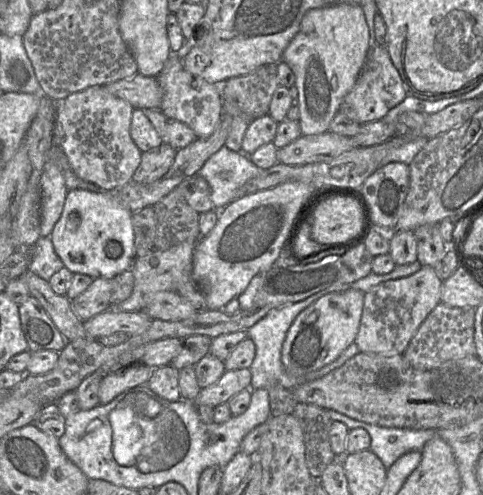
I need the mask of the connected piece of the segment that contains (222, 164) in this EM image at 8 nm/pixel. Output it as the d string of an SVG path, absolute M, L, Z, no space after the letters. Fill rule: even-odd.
M223 145L196 174L209 183L214 210L222 210L241 198L240 188L262 170L243 152L232 151Z

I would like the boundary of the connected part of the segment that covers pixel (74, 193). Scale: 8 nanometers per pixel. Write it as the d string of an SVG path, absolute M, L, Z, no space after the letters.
M69 190L50 239L56 254L68 270L94 279L113 279L129 269L136 257L132 212L110 192Z

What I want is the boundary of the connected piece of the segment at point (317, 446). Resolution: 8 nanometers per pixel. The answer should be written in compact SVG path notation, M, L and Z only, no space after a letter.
M300 403L294 407L295 416L303 429L306 465L311 476L320 479L325 468L339 458L331 449L329 428L332 419L327 409L314 404Z

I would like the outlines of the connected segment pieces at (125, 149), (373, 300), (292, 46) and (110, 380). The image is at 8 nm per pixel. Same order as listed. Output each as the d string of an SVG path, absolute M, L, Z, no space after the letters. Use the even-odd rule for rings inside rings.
M91 86L70 94L58 103L54 126L54 143L67 157L73 172L82 180L105 190L118 189L132 180L141 162L142 152L130 135L133 106L112 94L103 86Z
M422 266L410 276L382 282L366 292L360 327L354 342L360 352L383 356L403 354L422 322L441 302L442 283L433 267Z
M338 3L308 10L302 18L300 29L283 52L282 61L295 75L298 90L299 124L302 135L317 135L329 131L334 115L343 98L352 89L370 49L370 34L363 8L359 4Z
M142 363L105 373L100 384L100 404L108 404L121 393L139 385L147 385L152 370Z

